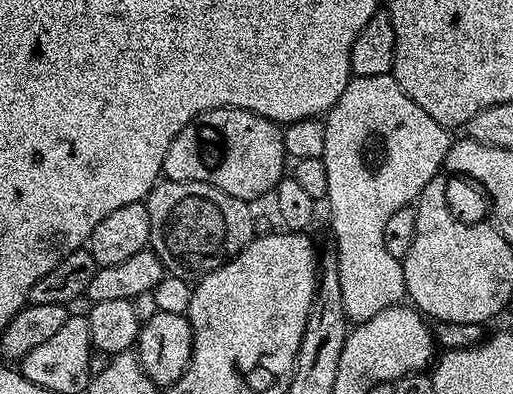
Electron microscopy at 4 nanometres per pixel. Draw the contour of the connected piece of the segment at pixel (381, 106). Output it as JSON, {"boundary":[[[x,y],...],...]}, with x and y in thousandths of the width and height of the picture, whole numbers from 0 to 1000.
{"boundary":[[[768,188],[745,190],[743,195],[690,193],[673,216],[673,236],[665,236],[657,266],[649,266],[645,279],[637,284],[634,294],[634,388],[630,391],[628,409],[649,447],[651,492],[684,495],[653,536],[655,629],[651,627],[651,635],[661,652],[665,764],[673,764],[673,794],[686,822],[719,815],[723,805],[735,805],[735,794],[743,794],[747,784],[758,784],[788,766],[793,726],[789,723],[786,670],[774,652],[766,652],[766,642],[758,642],[758,632],[750,632],[750,569],[758,563],[758,551],[766,551],[766,541],[774,541],[774,530],[789,530],[803,523],[828,480],[828,470],[836,470],[836,459],[844,459],[844,449],[865,431],[864,411],[875,388],[881,360],[881,335],[873,325],[860,320],[852,307],[844,307],[844,297],[836,297],[836,287],[828,287],[828,277],[821,277],[821,266],[813,266],[813,256],[799,251],[786,234],[776,206],[770,203]]]}

